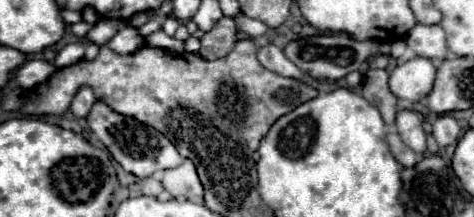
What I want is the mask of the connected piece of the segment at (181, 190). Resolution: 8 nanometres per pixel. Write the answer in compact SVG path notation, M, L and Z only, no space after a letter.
M187 159L175 169L165 169L161 183L175 199L185 197L185 199L197 201L203 197L203 187L201 187L201 181L197 177L195 165Z

